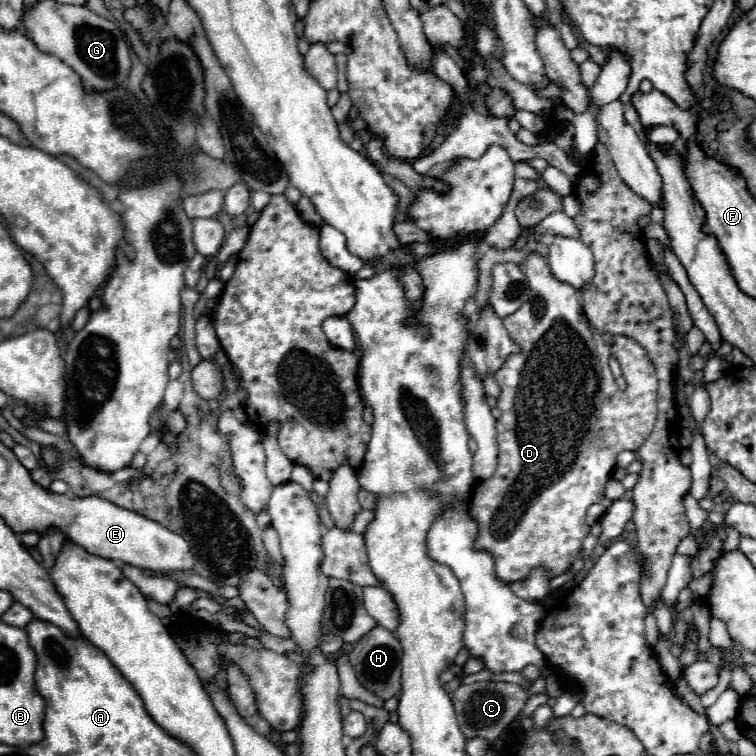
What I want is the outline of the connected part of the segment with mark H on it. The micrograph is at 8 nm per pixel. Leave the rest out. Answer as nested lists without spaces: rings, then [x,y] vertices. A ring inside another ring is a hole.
[[[375,626],[373,632],[367,632],[351,650],[349,654],[351,658],[351,664],[355,668],[355,674],[359,678],[359,682],[363,684],[363,688],[367,688],[369,692],[373,692],[375,696],[387,700],[391,696],[397,696],[399,690],[401,690],[401,684],[399,684],[399,678],[401,678],[401,644],[399,640],[395,638],[393,632],[381,628],[381,626]]]

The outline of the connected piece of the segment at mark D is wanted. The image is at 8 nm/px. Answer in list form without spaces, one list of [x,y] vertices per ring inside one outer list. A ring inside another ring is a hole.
[[[537,252],[525,258],[521,270],[531,290],[529,302],[503,320],[507,332],[511,332],[511,340],[521,352],[509,356],[501,370],[495,372],[495,380],[501,386],[501,396],[497,400],[497,408],[501,410],[497,420],[499,464],[491,480],[481,480],[473,486],[469,502],[471,518],[479,528],[475,548],[495,558],[495,574],[505,584],[525,580],[537,566],[543,566],[551,576],[567,572],[581,550],[583,538],[589,534],[585,512],[593,502],[603,498],[603,488],[617,454],[623,450],[637,450],[653,432],[653,416],[657,418],[657,376],[645,348],[627,336],[595,332],[581,312],[577,290],[557,280],[545,258]],[[609,356],[621,356],[623,372],[637,372],[625,374],[627,390],[615,386],[607,368]]]

